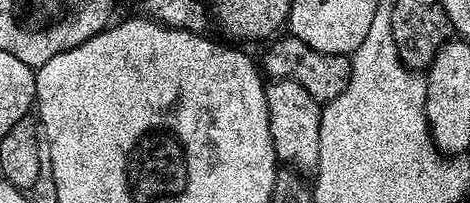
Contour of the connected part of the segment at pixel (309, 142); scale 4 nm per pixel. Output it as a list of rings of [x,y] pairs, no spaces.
[[[273,80],[265,88],[264,112],[270,119],[274,157],[281,166],[294,169],[301,175],[312,175],[319,169],[321,108],[322,105],[300,83]]]

